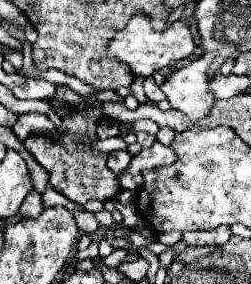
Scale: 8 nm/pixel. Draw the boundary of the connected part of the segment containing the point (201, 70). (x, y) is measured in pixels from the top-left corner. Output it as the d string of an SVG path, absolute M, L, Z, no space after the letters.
M202 56L188 66L174 70L160 86L170 106L186 114L190 120L204 118L214 104L212 96L208 94L212 76L208 76L206 70L210 66L210 60L210 56Z

